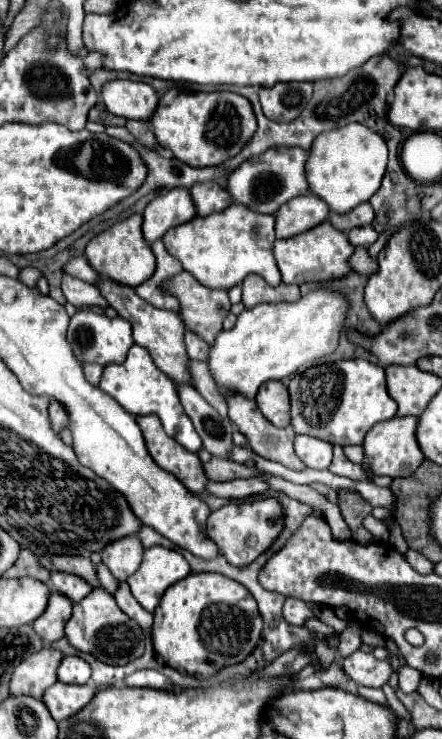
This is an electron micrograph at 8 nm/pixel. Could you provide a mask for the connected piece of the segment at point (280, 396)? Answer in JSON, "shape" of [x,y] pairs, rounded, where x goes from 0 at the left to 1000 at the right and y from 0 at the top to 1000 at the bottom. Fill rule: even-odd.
{"shape":[[[602,518],[593,529],[584,529],[584,553],[593,562],[624,578],[656,575],[656,535],[647,518]]]}

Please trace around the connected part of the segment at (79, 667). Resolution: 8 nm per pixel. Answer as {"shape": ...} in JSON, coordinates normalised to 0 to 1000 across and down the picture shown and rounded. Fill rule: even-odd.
{"shape":[[[145,889],[131,903],[131,922],[190,927],[204,922],[204,900],[186,889]]]}

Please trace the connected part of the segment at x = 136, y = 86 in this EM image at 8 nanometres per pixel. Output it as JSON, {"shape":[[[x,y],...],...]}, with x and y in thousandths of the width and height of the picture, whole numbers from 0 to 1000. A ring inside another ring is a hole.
{"shape":[[[249,110],[231,118],[231,134],[253,156],[281,161],[330,164],[357,145],[357,126],[348,118],[308,110]]]}

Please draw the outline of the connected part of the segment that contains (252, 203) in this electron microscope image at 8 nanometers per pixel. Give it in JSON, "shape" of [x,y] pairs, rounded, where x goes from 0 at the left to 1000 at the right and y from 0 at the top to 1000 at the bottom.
{"shape":[[[629,199],[611,202],[575,215],[548,221],[520,240],[516,240],[516,258],[529,272],[570,280],[575,286],[593,288],[624,288],[629,280],[674,264],[697,261],[697,245],[688,237],[688,221],[697,215],[697,204],[679,199]]]}

